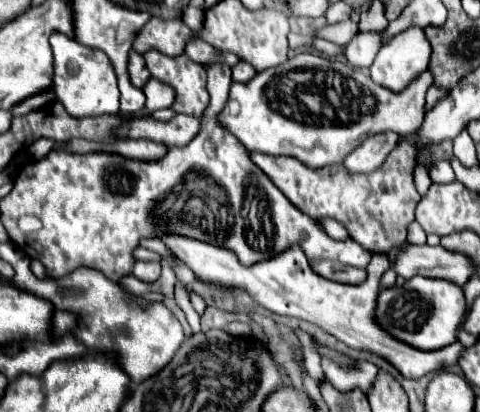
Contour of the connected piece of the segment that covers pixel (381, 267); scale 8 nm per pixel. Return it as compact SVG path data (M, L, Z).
M163 235L161 241L203 281L207 283L219 283L219 285L229 285L229 287L243 287L257 303L263 307L271 309L273 313L279 315L293 315L305 321L311 321L325 329L327 333L335 335L339 341L349 345L351 349L365 349L371 353L377 353L385 357L389 363L393 363L403 377L407 379L419 379L429 371L437 371L447 365L455 365L459 359L459 353L463 351L463 345L457 341L449 345L447 349L437 349L437 351L421 351L411 345L403 345L403 341L395 341L391 333L383 333L379 325L375 325L375 299L379 297L381 291L381 277L389 269L387 255L373 255L369 267L367 267L367 279L359 285L343 285L343 283L333 283L309 267L305 253L299 245L287 247L283 253L277 253L275 257L255 263L251 267L245 267L235 253L229 249L189 239L183 235Z

